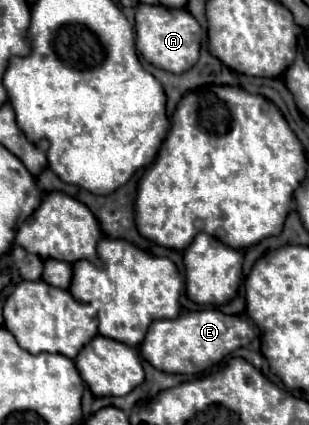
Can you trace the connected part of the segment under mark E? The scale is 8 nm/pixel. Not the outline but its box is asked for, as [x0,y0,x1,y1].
[140,309,256,373]

